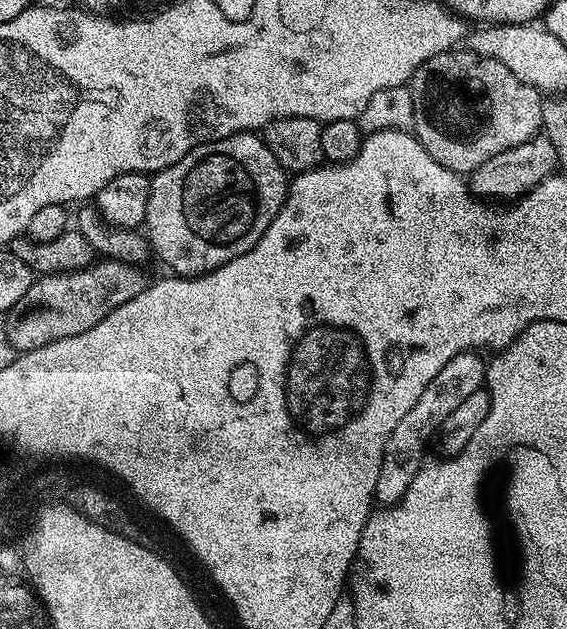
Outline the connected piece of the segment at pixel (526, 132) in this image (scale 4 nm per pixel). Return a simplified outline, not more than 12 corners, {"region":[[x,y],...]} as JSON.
{"region":[[469,49],[408,84],[413,134],[459,173],[534,139],[543,96]]}

